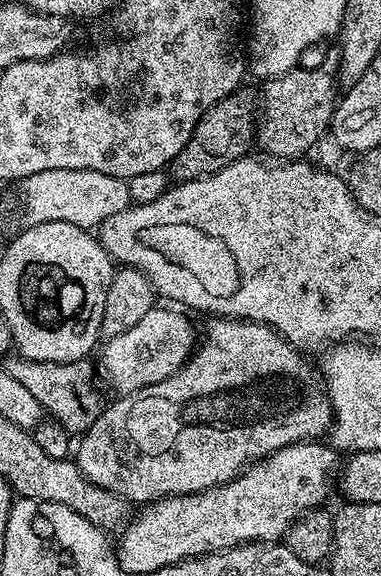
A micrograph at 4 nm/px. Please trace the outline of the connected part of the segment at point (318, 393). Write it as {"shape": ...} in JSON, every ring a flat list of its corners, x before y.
{"shape":[[220,315,210,321,193,356,175,375,163,379,163,383,144,385,139,391,118,396,117,402,106,404,95,423,84,430,75,460,91,483,130,503,202,493,233,481,250,465,283,447,324,438,332,429,333,408,318,370,312,369,272,325]]}

